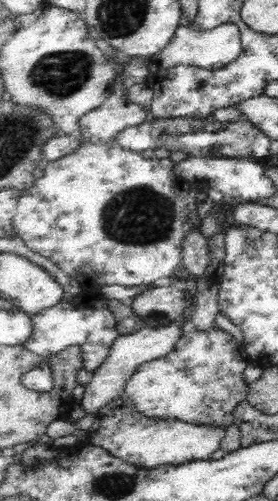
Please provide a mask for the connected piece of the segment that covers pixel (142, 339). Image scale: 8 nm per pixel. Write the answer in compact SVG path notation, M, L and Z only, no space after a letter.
M181 317L167 325L161 325L161 327L145 325L139 331L120 335L115 339L107 359L103 361L101 367L91 373L91 379L85 385L83 397L79 401L85 409L85 413L97 413L101 407L120 396L127 379L137 371L138 365L167 355L175 347L175 343L181 339L186 328L188 327L183 327L183 318Z

